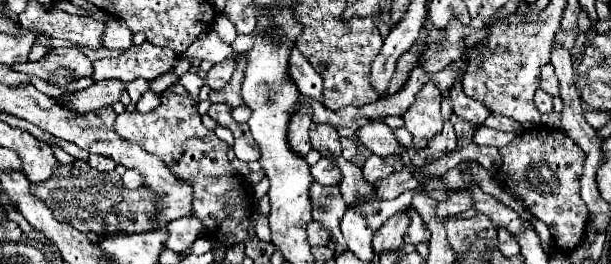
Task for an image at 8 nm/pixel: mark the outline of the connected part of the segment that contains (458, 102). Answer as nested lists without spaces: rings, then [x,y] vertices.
[[[457,83],[451,91],[449,91],[451,99],[453,99],[453,111],[459,113],[463,119],[475,123],[475,127],[483,125],[483,121],[489,117],[489,109],[485,105],[481,105],[479,101],[473,101],[469,99],[463,89],[461,89],[461,83]]]

